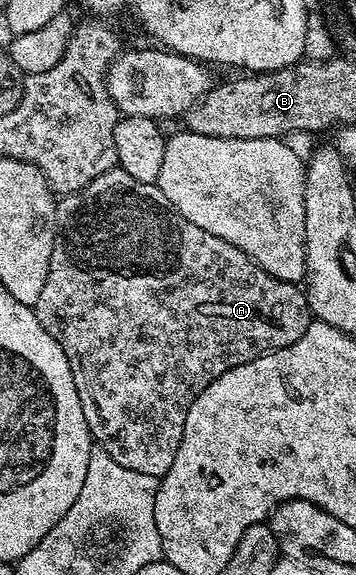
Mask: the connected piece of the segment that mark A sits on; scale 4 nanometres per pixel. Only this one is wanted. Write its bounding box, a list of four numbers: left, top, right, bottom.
[35,169,311,477]

